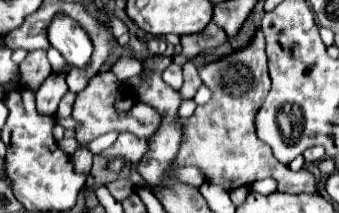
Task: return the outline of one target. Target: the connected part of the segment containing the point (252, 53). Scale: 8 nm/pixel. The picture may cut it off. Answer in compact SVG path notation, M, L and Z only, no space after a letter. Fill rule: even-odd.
M260 30L256 32L250 46L238 50L234 56L202 66L200 78L212 90L212 100L204 106L198 106L190 118L178 120L182 128L182 142L178 156L172 162L174 166L196 166L204 174L206 182L218 184L226 192L232 192L240 186L250 186L256 180L274 178L280 192L318 194L312 172L304 168L292 172L288 166L280 164L274 158L270 146L266 146L256 136L254 118L270 90L264 36Z

